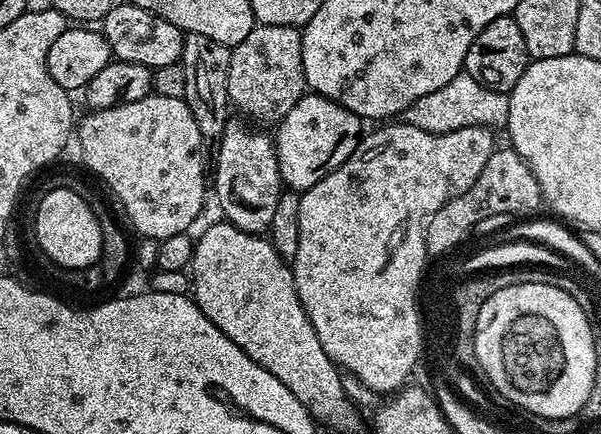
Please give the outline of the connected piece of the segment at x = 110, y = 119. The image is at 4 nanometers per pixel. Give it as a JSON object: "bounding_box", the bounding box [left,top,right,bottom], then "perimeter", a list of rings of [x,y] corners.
{"bounding_box":[76,93,208,240],"perimeter":[[[151,93],[144,100],[132,104],[121,102],[107,110],[87,113],[87,118],[77,123],[76,142],[82,153],[82,162],[118,197],[126,209],[130,222],[146,240],[161,240],[168,236],[185,234],[190,225],[202,214],[202,205],[208,194],[208,170],[202,163],[204,139],[198,121],[192,116],[185,100],[172,100],[172,96]]]}

